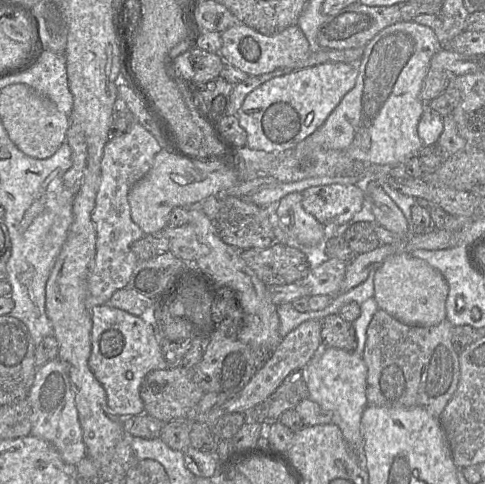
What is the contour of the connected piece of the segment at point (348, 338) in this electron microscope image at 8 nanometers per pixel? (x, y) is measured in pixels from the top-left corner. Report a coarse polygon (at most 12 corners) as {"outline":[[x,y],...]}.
{"outline":[[339,313],[321,321],[323,347],[354,352],[352,323]]}

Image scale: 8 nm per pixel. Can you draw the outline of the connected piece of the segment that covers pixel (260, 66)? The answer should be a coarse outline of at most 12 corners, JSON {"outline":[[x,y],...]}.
{"outline":[[297,24],[266,36],[246,25],[221,33],[224,62],[257,76],[305,60]]}

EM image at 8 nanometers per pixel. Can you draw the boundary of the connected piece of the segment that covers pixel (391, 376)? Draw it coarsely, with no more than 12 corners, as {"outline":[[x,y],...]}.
{"outline":[[378,309],[367,403],[440,418],[460,378],[453,325]]}

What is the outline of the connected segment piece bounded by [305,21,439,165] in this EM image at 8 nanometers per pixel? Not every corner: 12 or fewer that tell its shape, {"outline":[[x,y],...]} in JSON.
{"outline":[[404,21],[364,47],[355,86],[305,142],[403,165],[424,144],[438,49]]}

